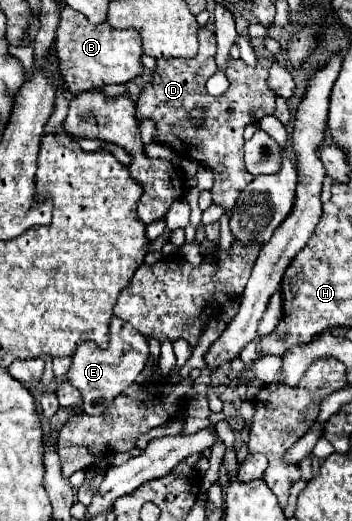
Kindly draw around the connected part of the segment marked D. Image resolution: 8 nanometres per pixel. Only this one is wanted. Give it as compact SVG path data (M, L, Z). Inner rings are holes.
M200 27L198 43L200 49L194 59L160 57L156 61L152 81L142 87L142 93L136 101L136 121L140 125L144 119L152 119L156 123L158 143L166 143L178 155L210 167L214 171L214 185L210 189L212 199L216 205L222 205L226 211L230 211L244 187L254 179L252 175L248 175L242 161L244 127L258 123L264 115L272 115L276 109L276 95L266 87L268 69L276 61L276 57L258 57L258 65L254 67L246 65L241 59L231 59L226 67L229 88L220 97L212 97L206 91L206 81L218 71L216 37L208 27ZM194 107L202 107L206 111L202 127L196 127L188 121L188 113Z

